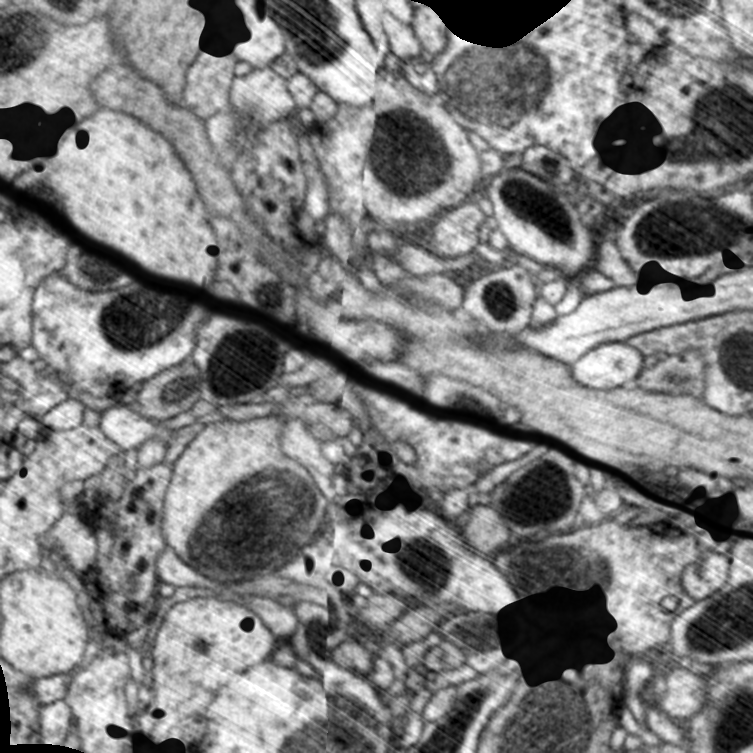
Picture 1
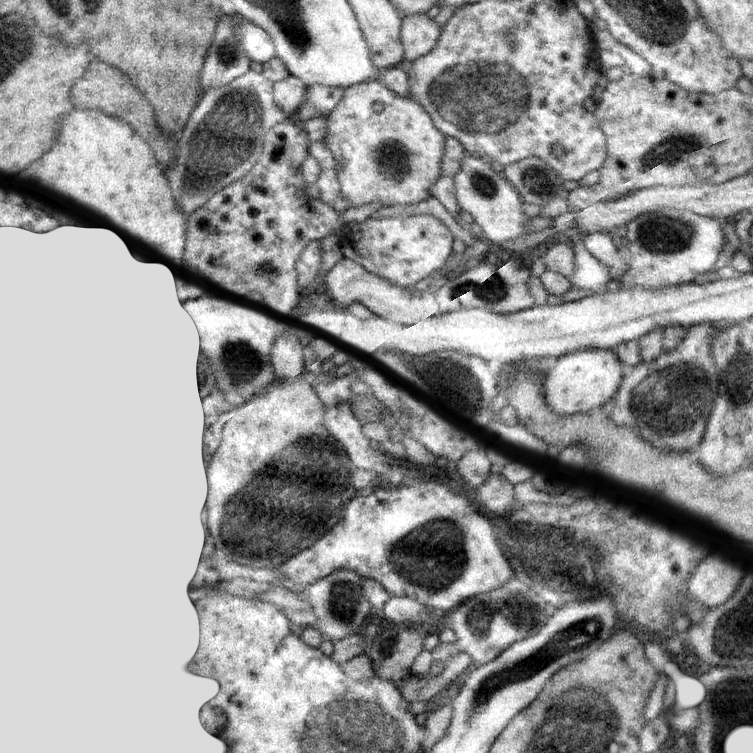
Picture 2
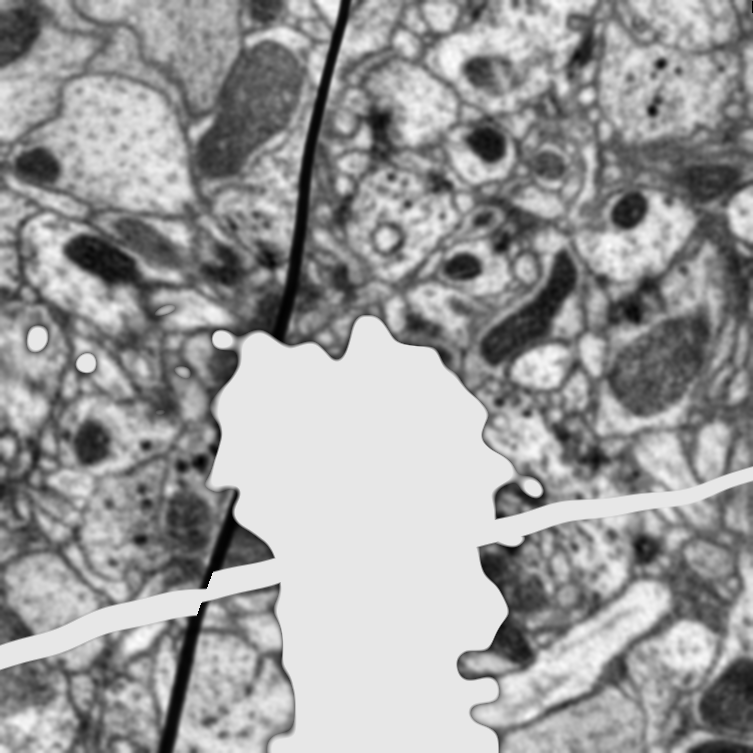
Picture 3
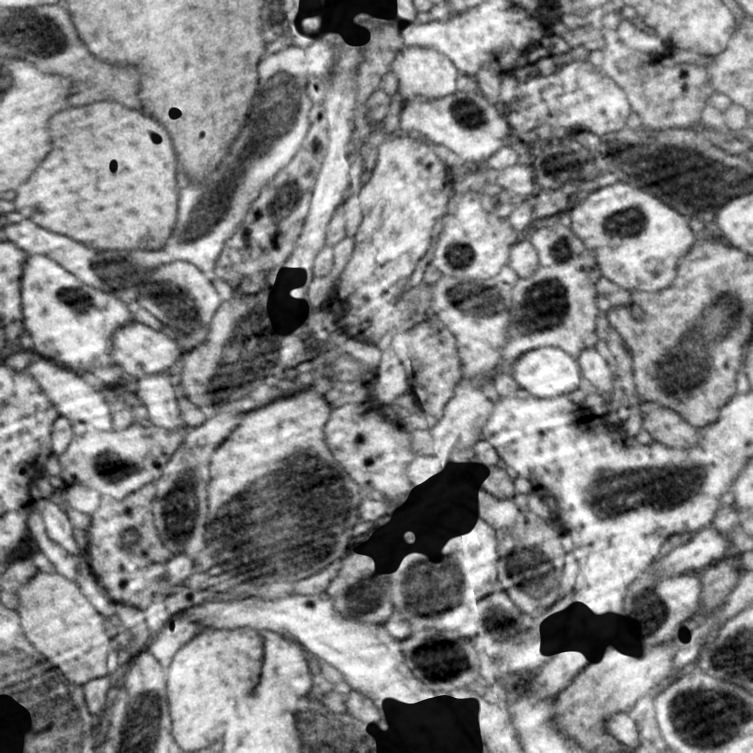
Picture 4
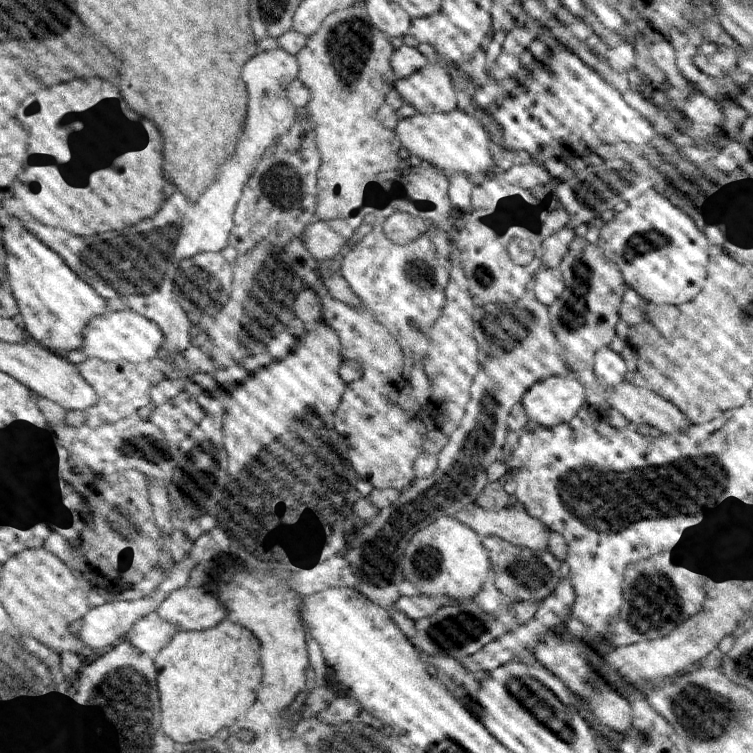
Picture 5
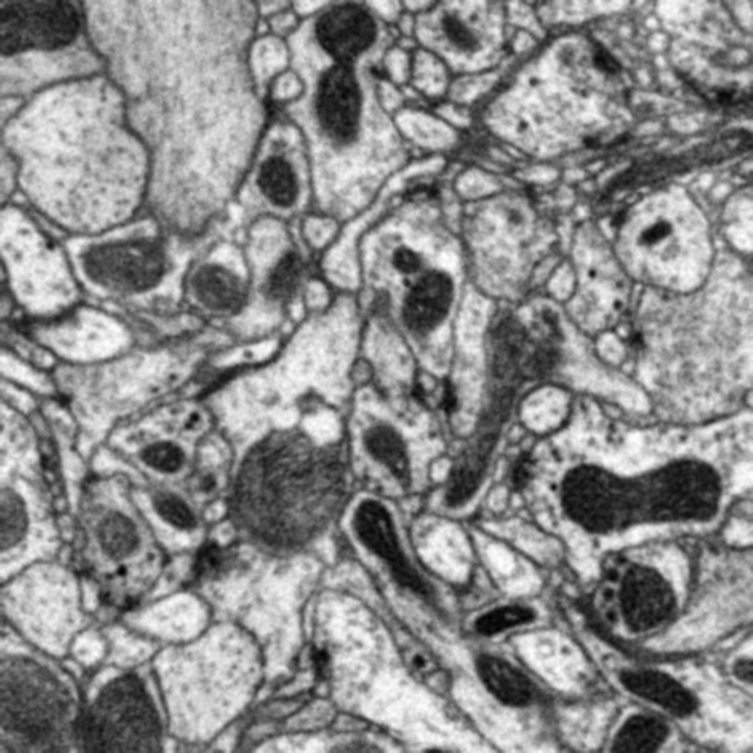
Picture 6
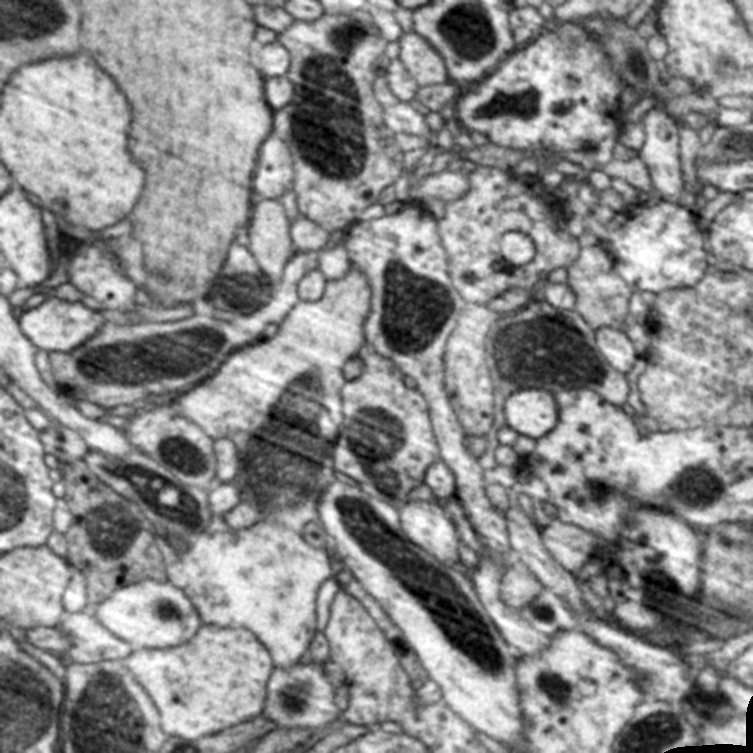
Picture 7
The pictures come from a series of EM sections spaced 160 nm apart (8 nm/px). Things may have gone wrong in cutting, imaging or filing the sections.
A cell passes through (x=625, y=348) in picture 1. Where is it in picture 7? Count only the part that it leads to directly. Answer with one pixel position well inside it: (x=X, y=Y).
(x=531, y=412)

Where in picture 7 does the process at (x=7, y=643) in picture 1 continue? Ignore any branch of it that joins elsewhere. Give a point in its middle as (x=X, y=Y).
(x=25, y=588)

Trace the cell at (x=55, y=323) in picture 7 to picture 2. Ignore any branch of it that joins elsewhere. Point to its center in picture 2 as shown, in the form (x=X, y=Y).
(x=237, y=332)

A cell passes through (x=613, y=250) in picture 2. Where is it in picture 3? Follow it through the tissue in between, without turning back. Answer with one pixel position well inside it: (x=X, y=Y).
(x=521, y=51)

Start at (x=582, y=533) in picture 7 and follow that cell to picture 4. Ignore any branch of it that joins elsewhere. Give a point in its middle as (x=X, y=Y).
(x=499, y=514)

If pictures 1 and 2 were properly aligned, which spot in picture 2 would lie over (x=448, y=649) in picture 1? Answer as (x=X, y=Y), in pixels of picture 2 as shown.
(x=450, y=641)

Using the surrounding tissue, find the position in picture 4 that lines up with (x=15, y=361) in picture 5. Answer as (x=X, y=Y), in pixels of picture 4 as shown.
(x=9, y=363)

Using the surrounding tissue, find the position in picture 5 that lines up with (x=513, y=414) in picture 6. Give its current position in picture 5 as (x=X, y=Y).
(x=511, y=412)

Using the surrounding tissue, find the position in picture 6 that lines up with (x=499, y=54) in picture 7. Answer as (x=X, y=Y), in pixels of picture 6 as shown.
(x=499, y=57)

